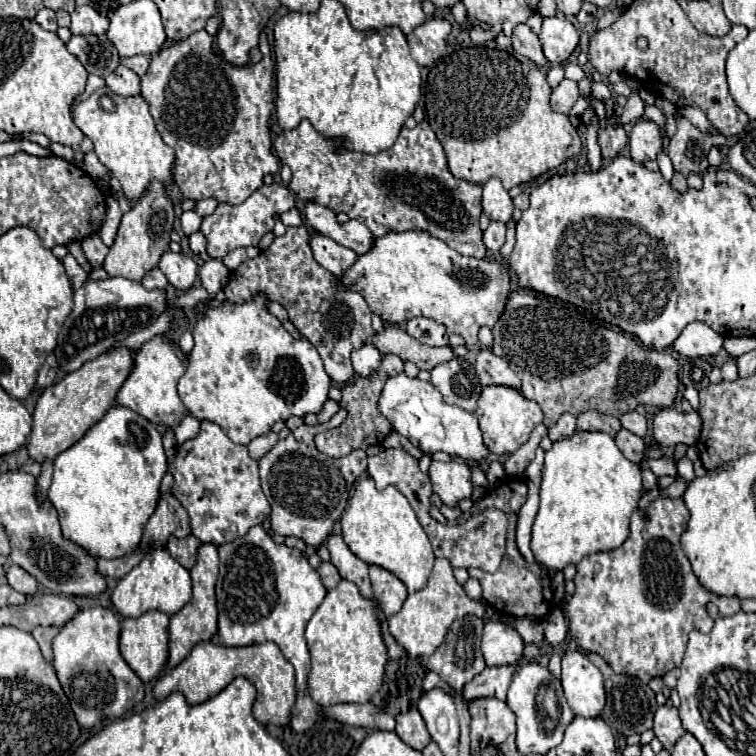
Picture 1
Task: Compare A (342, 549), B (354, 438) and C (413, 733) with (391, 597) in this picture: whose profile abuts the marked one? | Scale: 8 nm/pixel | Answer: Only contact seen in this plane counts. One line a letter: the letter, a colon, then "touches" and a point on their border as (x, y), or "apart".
A: touches (370, 582)
B: apart
C: apart

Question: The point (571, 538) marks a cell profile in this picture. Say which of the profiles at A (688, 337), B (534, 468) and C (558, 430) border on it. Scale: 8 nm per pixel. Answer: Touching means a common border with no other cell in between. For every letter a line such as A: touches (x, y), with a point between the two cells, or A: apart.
A: apart
B: touches (542, 466)
C: touches (565, 437)

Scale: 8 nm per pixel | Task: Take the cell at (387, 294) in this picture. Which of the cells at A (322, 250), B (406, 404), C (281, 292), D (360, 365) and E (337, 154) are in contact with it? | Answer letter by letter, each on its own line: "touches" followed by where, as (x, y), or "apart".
A: touches (350, 266)
B: apart
C: touches (357, 292)
D: apart
E: touches (438, 239)

